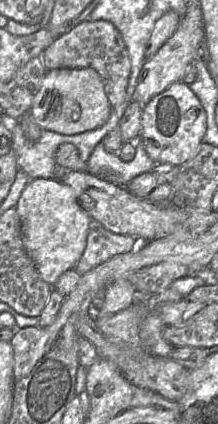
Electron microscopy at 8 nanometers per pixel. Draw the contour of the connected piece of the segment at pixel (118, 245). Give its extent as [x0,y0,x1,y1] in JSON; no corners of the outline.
[75,219,138,276]

